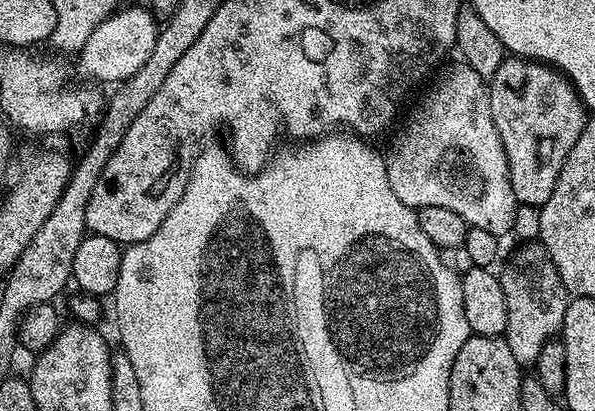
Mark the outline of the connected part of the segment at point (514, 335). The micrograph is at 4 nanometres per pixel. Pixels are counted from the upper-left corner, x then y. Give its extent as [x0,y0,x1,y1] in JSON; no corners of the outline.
[499,242,570,366]

